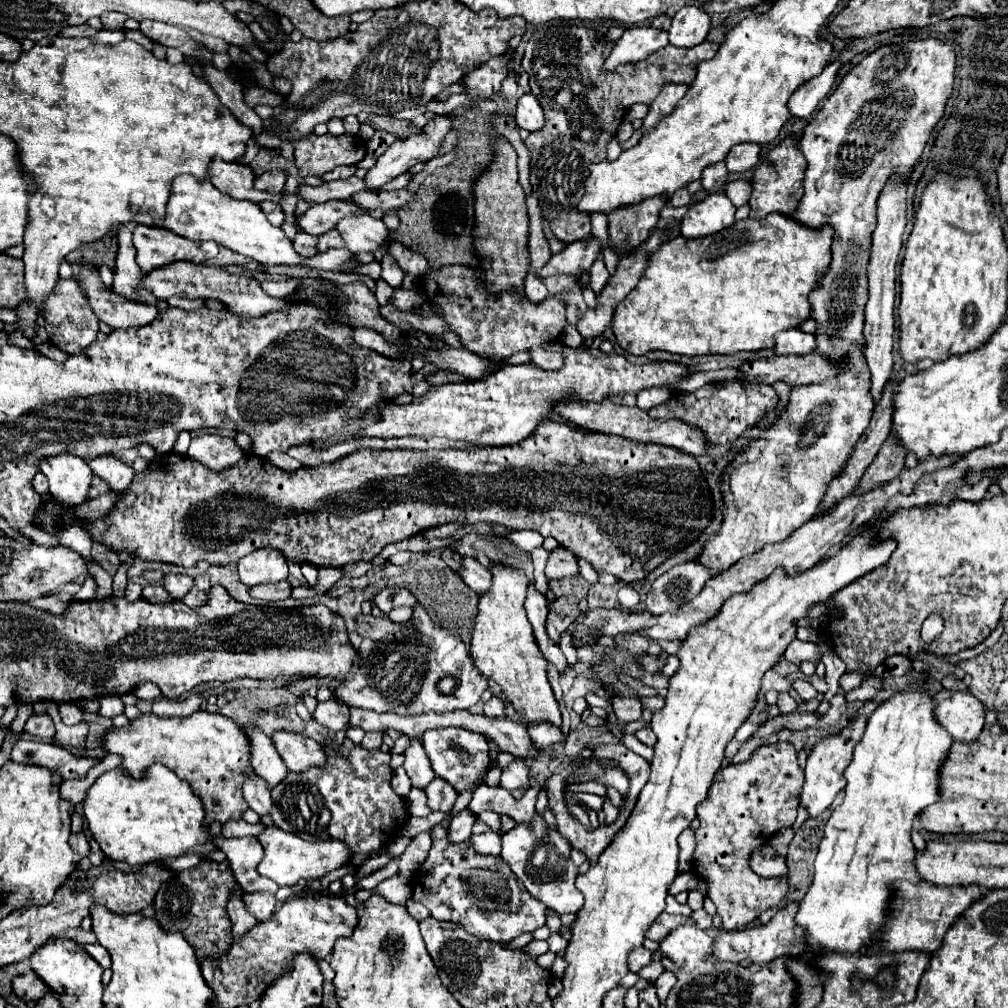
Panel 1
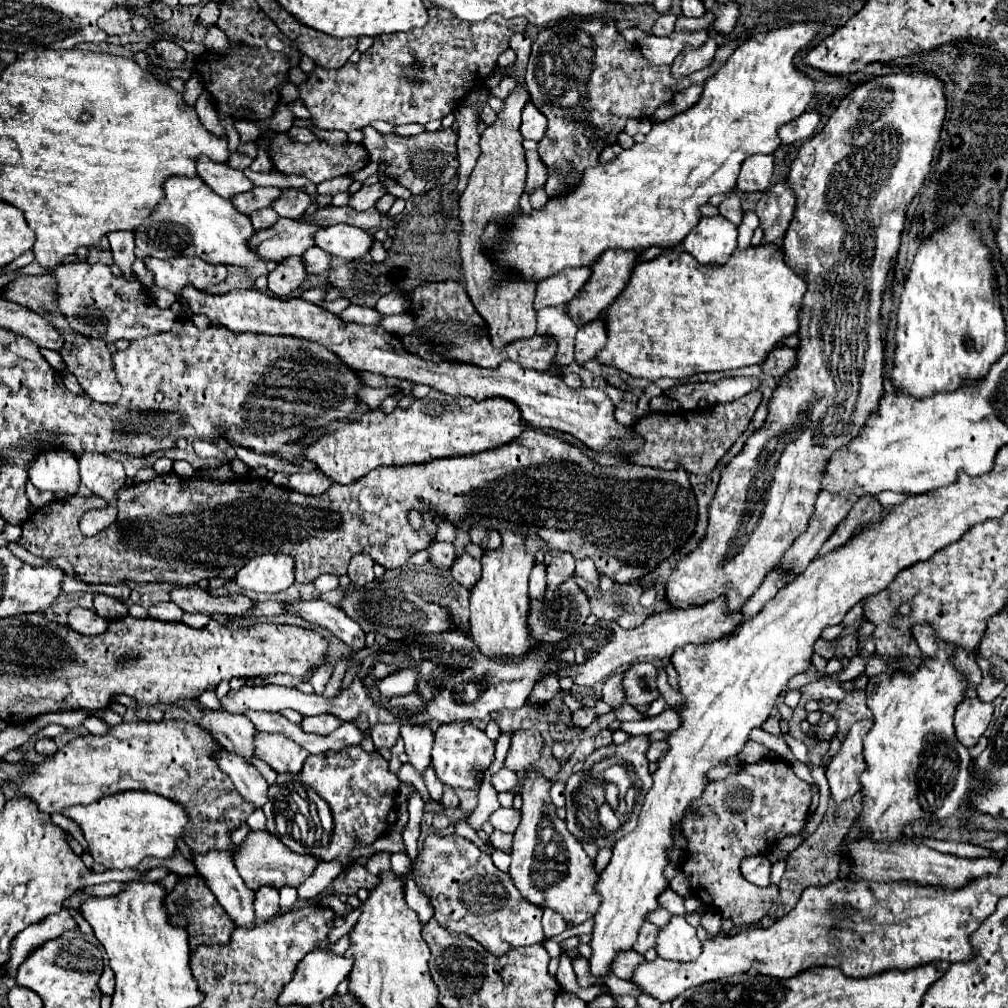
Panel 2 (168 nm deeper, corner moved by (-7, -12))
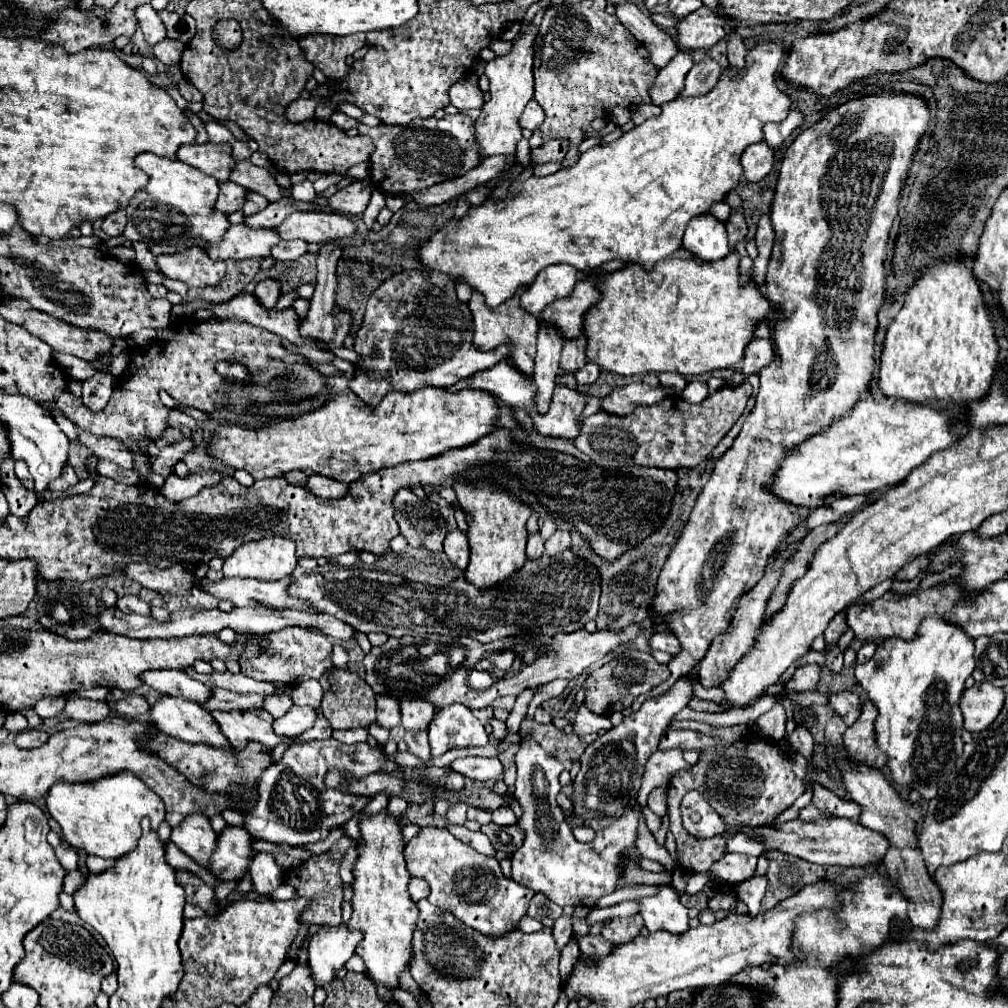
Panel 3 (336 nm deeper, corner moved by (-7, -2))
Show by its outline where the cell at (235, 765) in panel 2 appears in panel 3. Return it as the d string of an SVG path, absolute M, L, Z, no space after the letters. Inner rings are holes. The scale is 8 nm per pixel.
M159 696L159 700L149 708L149 722L163 734L173 734L185 742L211 742L211 746L229 746L213 716L185 698Z

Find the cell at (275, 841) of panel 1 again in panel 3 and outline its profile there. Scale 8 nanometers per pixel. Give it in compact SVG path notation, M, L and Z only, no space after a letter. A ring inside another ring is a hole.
M227 826L219 834L219 846L211 856L209 872L217 880L237 880L243 878L253 860L251 854L251 836L243 826Z

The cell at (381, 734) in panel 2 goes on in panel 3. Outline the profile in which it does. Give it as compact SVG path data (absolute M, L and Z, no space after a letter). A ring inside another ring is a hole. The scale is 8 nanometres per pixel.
M377 696L377 722L391 730L401 722L401 714L399 714L399 702L391 696Z

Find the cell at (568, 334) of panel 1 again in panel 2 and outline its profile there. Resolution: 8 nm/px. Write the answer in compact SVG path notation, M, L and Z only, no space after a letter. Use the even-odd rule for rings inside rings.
M551 306L551 308L543 308L537 312L537 334L547 334L555 338L557 342L555 362L559 364L573 362L577 330L579 328L575 328L575 322L561 308Z

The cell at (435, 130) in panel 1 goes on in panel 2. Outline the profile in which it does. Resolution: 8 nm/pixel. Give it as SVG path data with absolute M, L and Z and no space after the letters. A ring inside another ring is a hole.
M379 182L377 186L375 186L375 184L371 184L371 186L363 186L359 192L355 192L355 194L351 196L349 206L355 208L357 212L361 212L361 210L369 210L371 206L377 204L377 200L379 200L385 192L387 192L387 190L385 190L385 184L383 184L383 182Z

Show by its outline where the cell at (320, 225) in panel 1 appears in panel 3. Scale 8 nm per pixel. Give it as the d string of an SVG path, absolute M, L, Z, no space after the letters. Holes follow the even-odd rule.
M245 224L231 226L223 234L219 246L205 246L211 260L243 260L243 258L263 258L271 252L271 246L279 242L277 230L255 230Z

